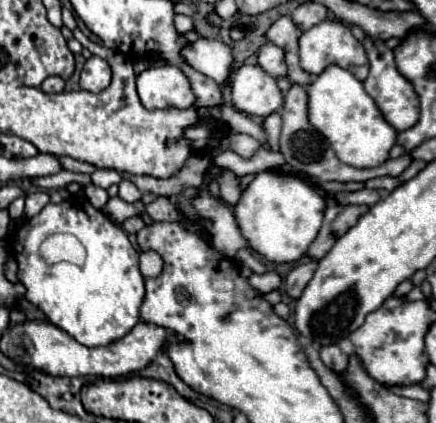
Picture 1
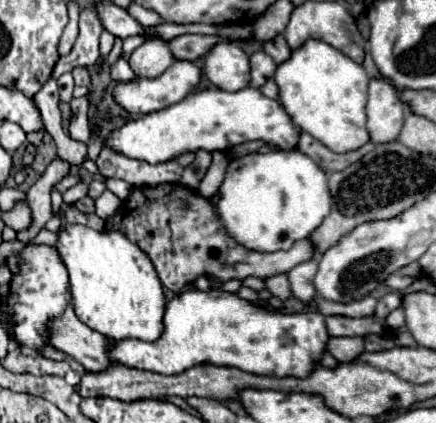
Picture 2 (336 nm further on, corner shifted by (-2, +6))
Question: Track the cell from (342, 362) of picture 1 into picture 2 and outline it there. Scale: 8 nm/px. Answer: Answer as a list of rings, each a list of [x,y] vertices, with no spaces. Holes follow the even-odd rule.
[[[328,316],[326,328],[330,336],[368,336],[384,332],[386,324],[376,316],[368,318],[344,318],[344,316]]]

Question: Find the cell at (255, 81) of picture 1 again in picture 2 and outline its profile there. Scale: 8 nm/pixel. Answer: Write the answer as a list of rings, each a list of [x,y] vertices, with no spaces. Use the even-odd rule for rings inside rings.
[[[236,42],[218,44],[204,60],[204,74],[214,86],[238,92],[250,84],[250,58]]]

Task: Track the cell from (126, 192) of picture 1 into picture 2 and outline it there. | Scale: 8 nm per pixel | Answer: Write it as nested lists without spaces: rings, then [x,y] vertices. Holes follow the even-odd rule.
[[[104,190],[104,194],[96,200],[96,214],[102,220],[108,220],[108,218],[112,218],[118,212],[120,206],[122,206],[122,200],[114,192]]]

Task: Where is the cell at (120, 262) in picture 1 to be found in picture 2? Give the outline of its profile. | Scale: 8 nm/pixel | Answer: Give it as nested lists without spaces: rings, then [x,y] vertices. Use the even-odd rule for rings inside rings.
[[[84,224],[58,228],[58,250],[70,278],[70,294],[76,316],[110,340],[156,340],[162,334],[164,294],[152,262],[120,230],[92,230]]]

